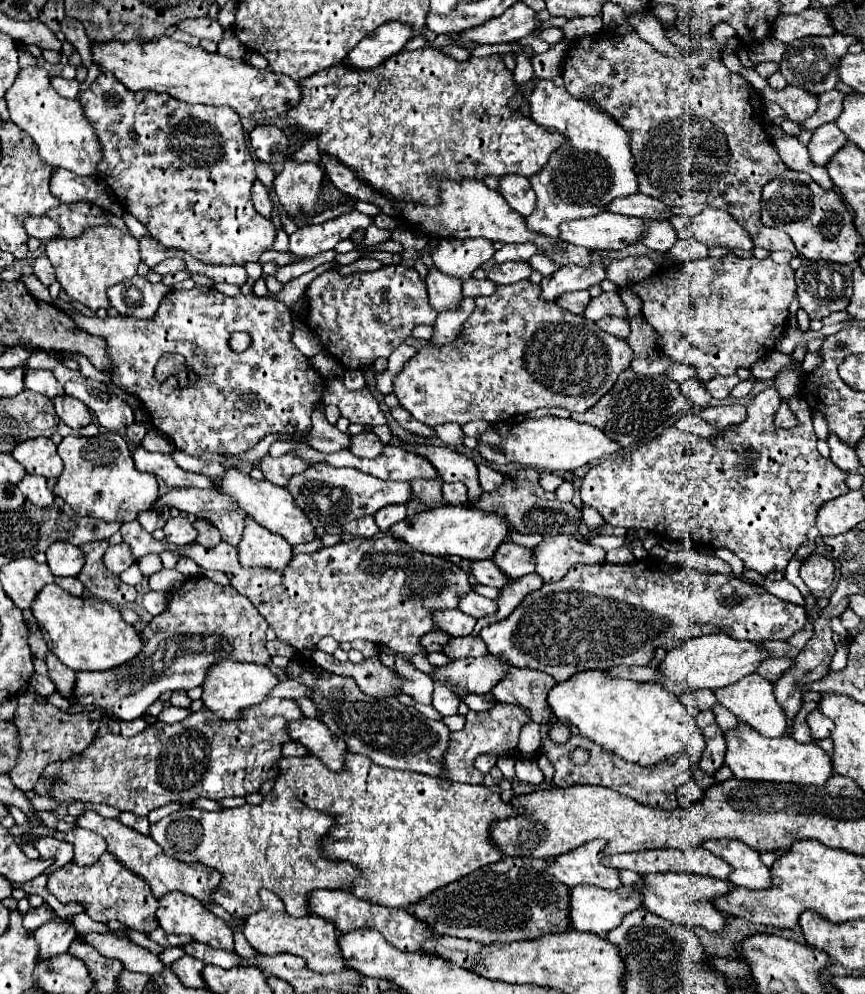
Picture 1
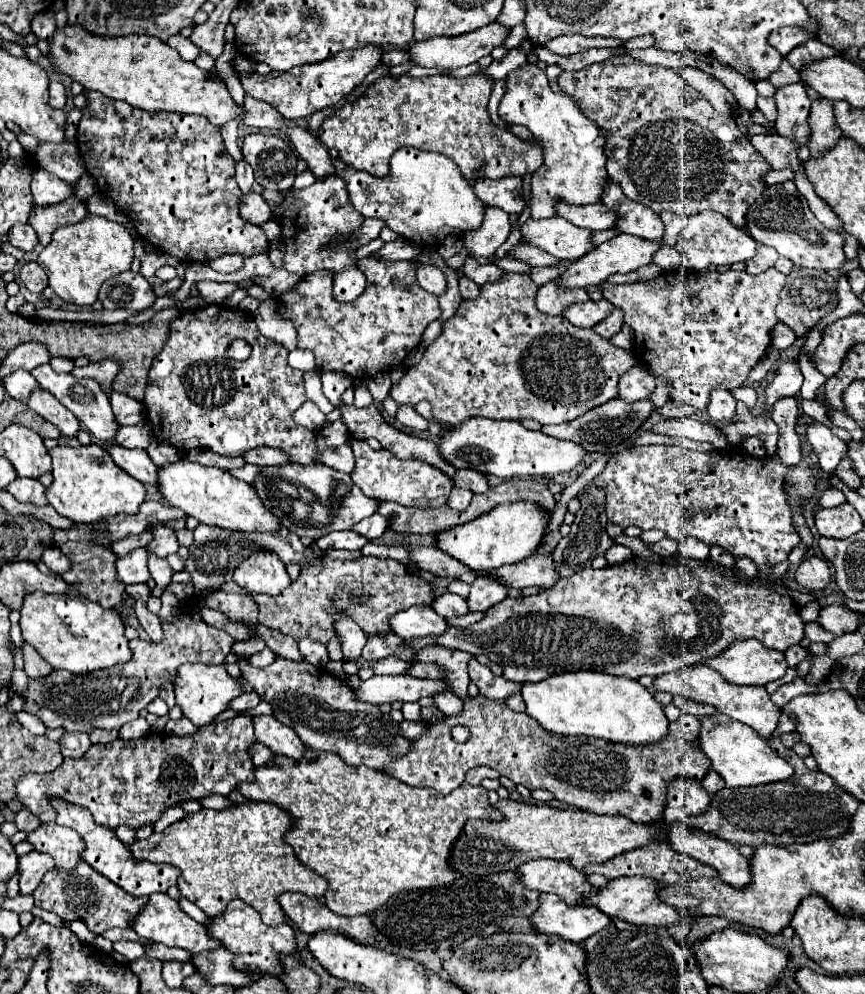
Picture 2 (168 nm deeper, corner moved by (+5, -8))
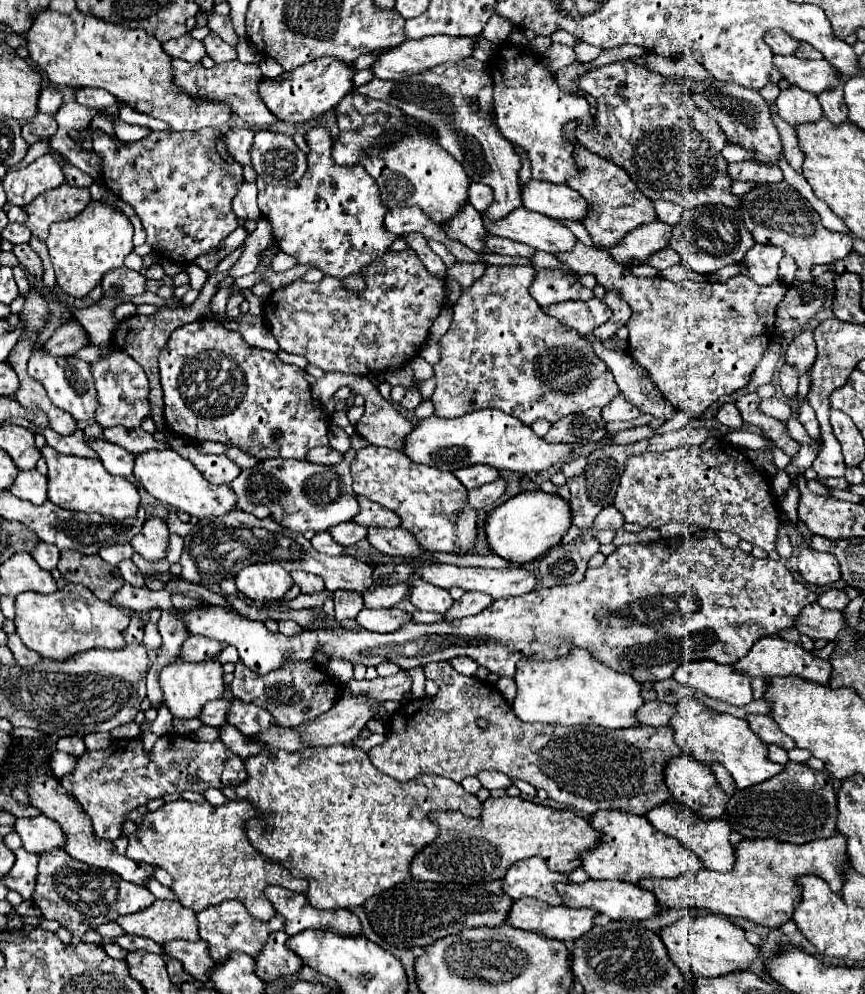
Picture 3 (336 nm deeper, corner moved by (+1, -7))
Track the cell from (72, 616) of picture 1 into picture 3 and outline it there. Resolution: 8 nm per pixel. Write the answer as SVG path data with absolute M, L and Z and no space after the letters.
M66 584L62 590L54 594L38 594L38 592L22 592L14 598L14 626L20 640L36 650L44 658L68 658L72 654L90 650L90 648L108 648L120 650L124 648L122 630L128 624L128 616L122 616L118 608L110 602L100 602L80 584Z

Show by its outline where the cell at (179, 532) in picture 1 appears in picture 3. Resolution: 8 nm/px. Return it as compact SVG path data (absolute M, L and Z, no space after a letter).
M148 518L140 530L130 540L130 546L146 560L156 562L162 560L168 546L168 526L162 522L162 518Z

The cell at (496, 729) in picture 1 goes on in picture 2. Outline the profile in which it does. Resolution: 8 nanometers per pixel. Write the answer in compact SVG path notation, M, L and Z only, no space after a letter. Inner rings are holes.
M428 645L420 649L416 661L422 663L442 663L446 667L446 681L452 681L454 693L464 701L464 711L456 717L448 717L444 723L430 725L424 735L414 739L414 751L410 755L390 763L390 773L398 781L414 787L430 787L440 793L452 793L464 783L466 771L478 765L496 769L500 775L512 779L514 783L526 785L530 791L536 787L548 789L554 797L566 805L608 813L624 815L638 823L662 821L666 787L678 779L688 777L692 781L702 781L710 769L710 759L700 749L700 721L694 715L682 713L678 721L672 723L672 733L666 743L658 747L618 747L618 743L602 743L602 739L586 739L572 735L550 735L540 723L528 713L514 713L506 703L490 703L490 699L466 697L466 667L470 653L460 649L450 649L444 645ZM464 725L470 731L466 743L456 743L450 729Z

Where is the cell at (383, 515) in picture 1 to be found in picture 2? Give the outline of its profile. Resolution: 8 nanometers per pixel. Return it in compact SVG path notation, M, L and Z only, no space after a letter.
M374 513L374 515L362 519L362 523L358 523L358 527L352 527L352 529L358 531L360 535L364 535L366 539L378 539L384 535L388 525L390 525L388 519L384 519L380 513Z

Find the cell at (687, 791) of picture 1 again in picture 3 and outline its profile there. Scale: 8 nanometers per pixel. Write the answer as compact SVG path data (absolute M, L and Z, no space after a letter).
M680 754L676 758L670 758L664 766L664 782L668 786L668 790L672 792L672 796L682 802L684 806L688 806L690 810L694 810L698 816L702 818L720 818L722 808L720 808L720 786L714 778L714 772L710 770L708 764L698 762L694 756L690 754Z

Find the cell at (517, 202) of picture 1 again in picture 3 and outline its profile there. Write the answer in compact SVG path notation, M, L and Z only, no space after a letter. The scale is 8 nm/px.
M472 182L468 188L468 202L478 210L484 212L492 204L492 188L486 184Z

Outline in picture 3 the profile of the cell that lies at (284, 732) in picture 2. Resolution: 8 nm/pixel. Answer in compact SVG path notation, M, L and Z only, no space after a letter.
M234 698L230 702L226 720L228 720L228 724L236 726L246 736L254 736L254 734L258 734L258 730L266 730L266 726L274 724L274 718L270 718L270 714L266 710L258 708L252 702L242 702L238 698Z

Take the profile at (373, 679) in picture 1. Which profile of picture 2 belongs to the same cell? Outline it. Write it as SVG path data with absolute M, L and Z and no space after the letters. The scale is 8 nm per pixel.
M258 627L258 635L264 637L266 645L276 655L280 655L284 659L290 659L290 661L296 661L296 663L302 663L304 661L304 655L300 653L296 639L290 639L288 635L282 635L278 631L270 631L268 627Z

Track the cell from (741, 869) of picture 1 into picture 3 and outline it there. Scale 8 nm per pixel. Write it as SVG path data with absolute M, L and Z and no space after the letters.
M674 798L666 800L662 806L656 806L652 810L648 810L646 818L650 820L650 824L664 832L666 836L676 838L684 848L688 848L690 852L694 852L700 862L716 872L730 872L734 866L734 850L732 844L728 840L730 836L730 826L724 820L704 820L700 816L696 816L690 808L682 806L680 802L674 802Z

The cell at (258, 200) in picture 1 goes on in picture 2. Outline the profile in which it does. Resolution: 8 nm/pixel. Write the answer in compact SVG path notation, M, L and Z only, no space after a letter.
M246 161L236 163L236 181L240 185L240 191L244 195L252 193L252 185L254 185L254 175L252 175L252 167Z

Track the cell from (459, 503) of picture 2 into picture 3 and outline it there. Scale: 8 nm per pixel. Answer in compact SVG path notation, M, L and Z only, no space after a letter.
M498 478L496 482L490 482L490 484L484 484L484 486L476 488L476 490L470 490L468 492L468 500L478 510L480 508L488 508L504 494L504 490L506 490L506 482L502 478Z

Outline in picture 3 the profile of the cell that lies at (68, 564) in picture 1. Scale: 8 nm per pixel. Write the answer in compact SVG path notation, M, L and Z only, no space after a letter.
M40 542L32 552L30 556L38 562L38 566L42 566L44 570L52 570L56 568L58 564L58 558L60 558L60 550L54 546L54 544L44 544Z

